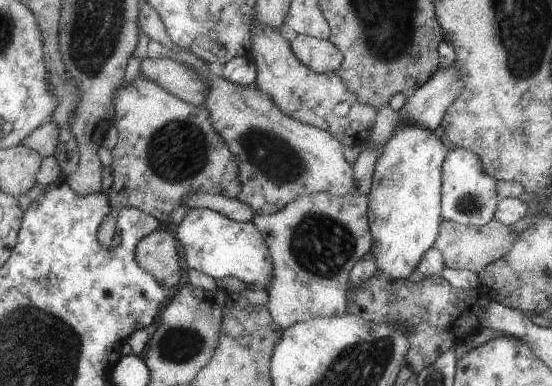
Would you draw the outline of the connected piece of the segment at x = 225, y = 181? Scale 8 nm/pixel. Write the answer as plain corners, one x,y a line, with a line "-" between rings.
142,74
126,86
120,84
112,94
112,100
115,113
112,125
118,131
118,142
111,150
112,186
105,192
109,210
119,212
121,208
136,207
166,226
170,212
182,204
184,196
203,192
232,199
241,192
238,164
224,138
213,128
209,113
202,105
187,104

